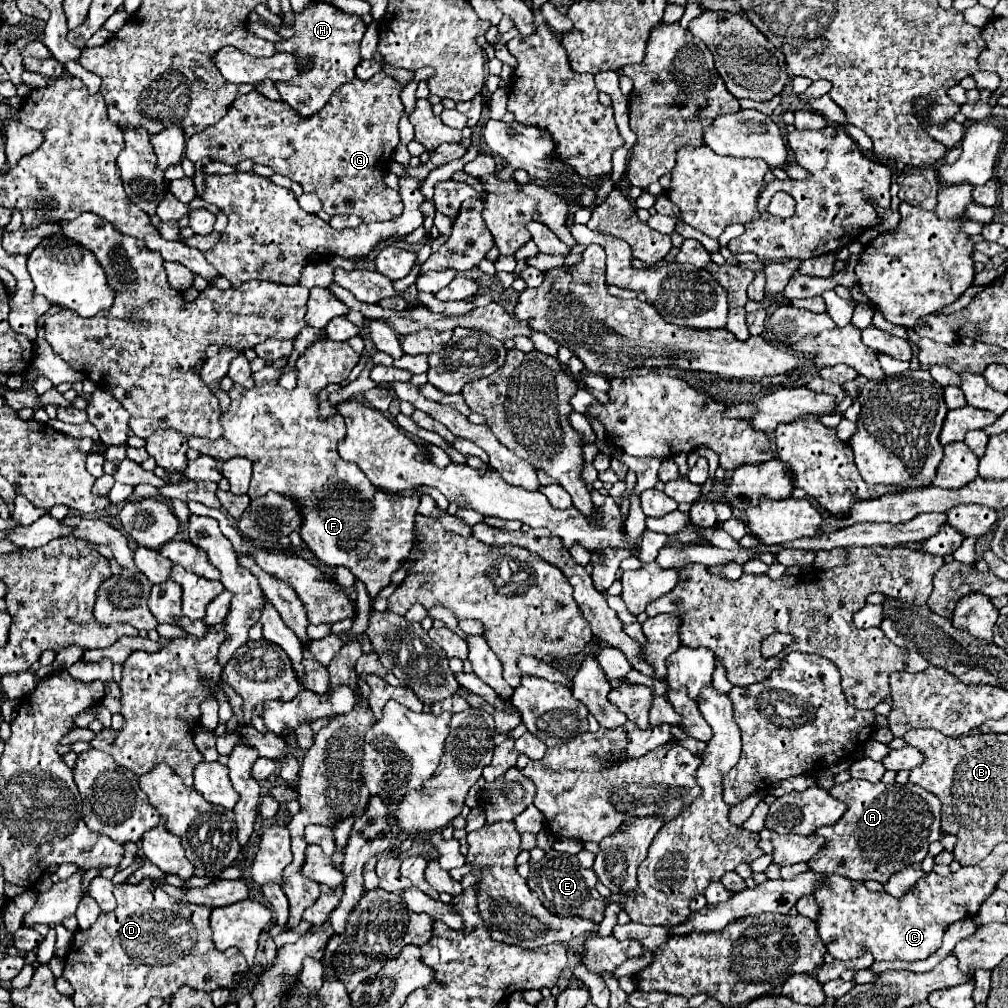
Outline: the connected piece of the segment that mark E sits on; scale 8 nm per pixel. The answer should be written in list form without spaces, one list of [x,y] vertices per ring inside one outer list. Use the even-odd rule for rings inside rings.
[[[548,851],[544,859],[530,867],[528,887],[538,895],[548,911],[560,917],[582,917],[594,923],[600,923],[604,917],[604,897],[596,891],[598,877],[592,869],[584,869],[576,865],[576,855],[566,855],[558,851]]]

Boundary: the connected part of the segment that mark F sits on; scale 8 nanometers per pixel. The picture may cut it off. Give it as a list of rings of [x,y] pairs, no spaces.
[[[318,339],[312,343],[298,359],[294,369],[298,371],[298,385],[292,391],[286,391],[278,385],[278,373],[282,369],[276,367],[264,367],[262,371],[252,373],[254,387],[244,389],[242,385],[234,385],[228,393],[232,399],[232,405],[228,413],[220,417],[222,425],[222,437],[216,441],[204,441],[200,437],[192,437],[188,443],[192,449],[196,449],[200,455],[210,455],[218,461],[226,461],[228,457],[246,457],[254,465],[250,489],[246,495],[250,499],[262,497],[268,491],[284,493],[286,497],[296,497],[300,505],[304,505],[304,525],[300,529],[300,535],[306,543],[306,547],[324,563],[324,565],[344,565],[348,567],[358,581],[362,581],[368,589],[368,595],[374,599],[386,585],[392,581],[392,573],[402,567],[406,557],[412,549],[414,539],[414,517],[418,511],[420,499],[416,495],[396,497],[386,495],[378,491],[366,477],[360,473],[358,465],[340,461],[340,455],[336,453],[336,443],[346,435],[346,425],[342,417],[330,417],[326,421],[318,419],[318,397],[316,391],[328,387],[330,383],[344,381],[350,371],[354,369],[356,361],[360,359],[358,353],[352,351],[348,343],[336,343],[330,339]]]

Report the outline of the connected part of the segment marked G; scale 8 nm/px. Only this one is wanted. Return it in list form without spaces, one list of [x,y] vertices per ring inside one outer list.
[[[384,71],[376,73],[372,81],[352,79],[336,89],[330,101],[312,117],[300,117],[290,105],[284,105],[282,101],[268,101],[264,95],[250,91],[232,103],[232,109],[228,109],[228,115],[220,123],[204,129],[204,133],[192,135],[186,141],[186,157],[192,163],[202,159],[220,159],[228,165],[238,165],[244,159],[252,159],[254,163],[272,167],[274,173],[296,181],[304,193],[318,195],[328,215],[358,215],[364,223],[388,221],[402,213],[398,191],[392,191],[384,183],[384,173],[396,145],[400,143],[398,121],[404,115],[404,105],[400,101],[402,89],[404,87]]]

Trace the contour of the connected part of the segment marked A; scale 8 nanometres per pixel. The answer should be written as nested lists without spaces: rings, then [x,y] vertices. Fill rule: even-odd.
[[[850,779],[842,785],[834,785],[828,793],[838,801],[844,801],[848,809],[836,825],[816,831],[828,841],[828,845],[808,863],[816,871],[858,881],[874,879],[886,883],[904,867],[922,863],[928,855],[928,845],[940,839],[940,799],[918,785],[884,785]]]

